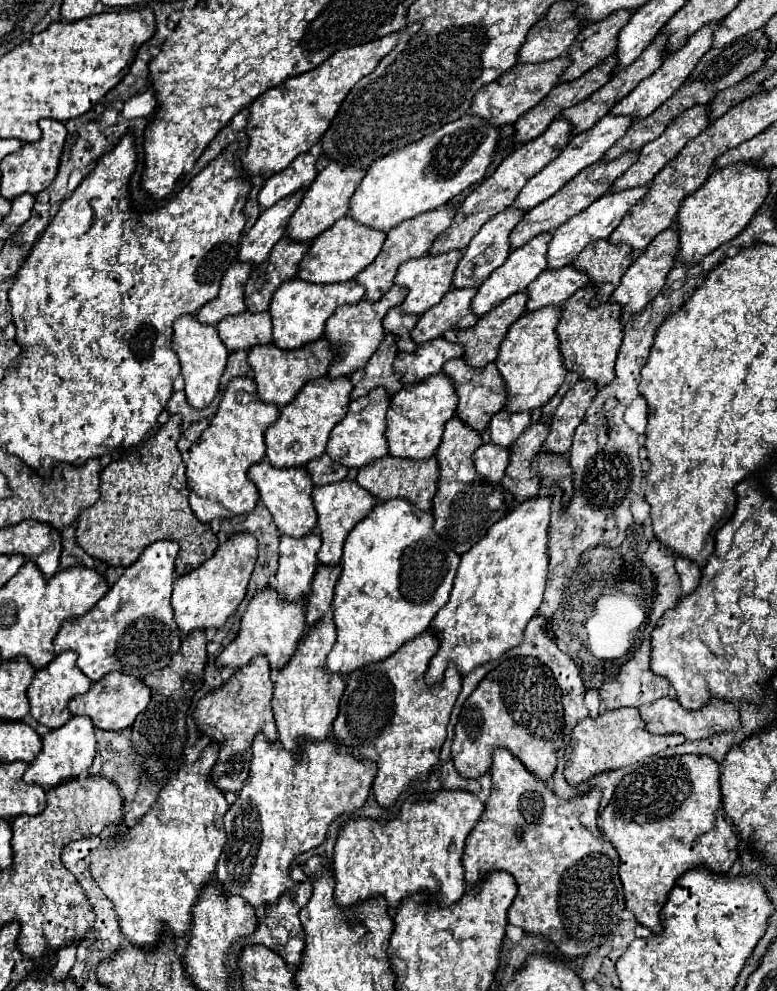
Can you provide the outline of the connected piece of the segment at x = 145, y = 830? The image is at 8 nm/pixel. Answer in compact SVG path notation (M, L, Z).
M209 742L193 764L179 768L175 778L171 778L159 792L157 802L141 820L137 820L137 824L127 834L115 834L91 858L93 878L103 894L113 902L121 932L135 946L155 946L161 938L163 926L169 926L173 936L187 936L191 930L191 908L197 902L201 888L213 878L217 858L225 844L223 816L229 808L223 792L211 782L211 768L217 762L217 752L217 742Z

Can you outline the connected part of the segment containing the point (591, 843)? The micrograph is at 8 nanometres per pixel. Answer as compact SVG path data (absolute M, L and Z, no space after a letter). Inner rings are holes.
M505 748L493 750L491 776L491 796L463 852L467 884L473 886L491 870L513 874L519 892L509 908L509 922L549 938L565 958L589 954L619 924L619 912L625 910L619 856L597 828L601 790L563 800ZM587 928L593 928L593 944L587 944Z

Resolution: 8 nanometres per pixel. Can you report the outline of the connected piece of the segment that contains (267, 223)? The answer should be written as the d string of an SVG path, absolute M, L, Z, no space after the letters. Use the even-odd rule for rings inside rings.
M297 190L291 196L285 196L283 200L279 200L275 206L263 210L255 226L247 232L245 240L241 242L241 252L239 252L241 262L259 264L269 256L271 248L285 234L287 222L291 214L297 210L297 206L301 204L303 194L305 190Z

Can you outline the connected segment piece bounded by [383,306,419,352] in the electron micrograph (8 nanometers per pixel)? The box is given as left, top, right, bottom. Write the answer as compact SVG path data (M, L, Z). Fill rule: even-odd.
M395 306L383 320L383 326L387 332L391 332L397 338L397 346L401 352L413 352L417 344L411 340L411 330L417 326L419 318L413 318L413 314L401 314L401 308Z

